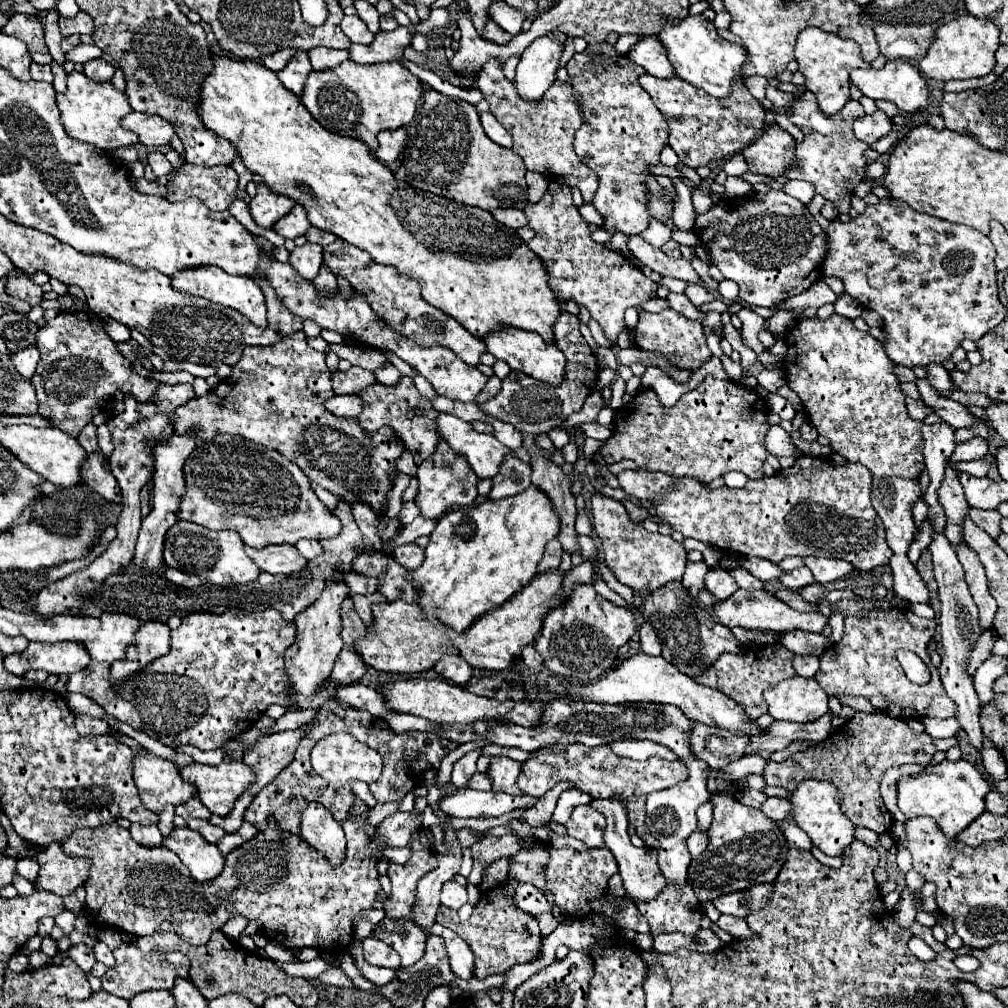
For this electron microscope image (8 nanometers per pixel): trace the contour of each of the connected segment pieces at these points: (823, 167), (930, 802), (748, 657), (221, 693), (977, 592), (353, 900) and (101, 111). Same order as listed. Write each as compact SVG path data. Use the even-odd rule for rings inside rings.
M804 91L804 95L790 107L790 111L792 123L798 125L804 133L804 141L796 143L796 161L784 169L782 175L786 179L802 179L812 183L816 193L832 201L840 213L848 213L854 189L864 179L868 165L864 153L870 149L870 145L860 141L852 131L852 123L858 117L864 117L862 105L858 101L848 101L842 111L828 117L818 109L816 97L810 91Z
M944 759L942 763L928 767L918 775L898 779L898 807L906 817L920 817L920 815L934 817L946 835L956 837L976 817L980 817L986 811L984 797L990 791L992 791L990 781L982 775L978 765L964 759L954 763Z
M772 643L772 645L756 645L756 647L744 647L744 653L724 653L720 655L708 669L704 669L700 675L694 679L702 685L714 687L734 699L738 705L744 707L744 713L750 715L750 719L758 719L760 715L768 713L766 701L762 693L768 687L774 687L776 683L794 677L794 667L792 667L794 653L788 651L782 643Z
M272 607L252 613L242 609L228 609L222 615L192 613L182 619L178 629L172 631L170 653L158 657L154 663L150 663L150 667L146 667L146 671L138 671L134 679L122 685L120 693L110 687L110 665L94 661L68 679L68 691L90 697L114 719L128 723L152 739L160 739L164 745L194 745L200 751L212 751L222 747L224 741L236 739L240 733L252 729L268 705L286 705L286 673L282 655L284 649L294 643L294 635L296 625L286 621L282 613Z
M968 545L956 547L956 553L958 553L958 559L960 559L962 567L964 567L966 581L968 581L970 593L974 597L974 603L978 605L982 627L988 629L992 625L992 621L994 621L996 603L994 603L994 599L992 599L992 595L988 591L988 581L986 581L986 575L984 575L984 567L978 561L978 555Z
M356 797L348 819L342 821L346 855L336 867L306 843L306 839L282 831L270 821L266 831L258 831L246 845L228 853L218 879L206 883L190 879L190 873L180 859L164 845L138 845L128 829L118 823L82 829L66 839L62 849L68 855L92 859L90 877L84 883L84 889L86 911L90 911L90 919L98 927L106 927L108 923L140 937L152 935L162 921L170 921L184 941L202 945L210 939L210 933L220 929L230 917L244 915L260 921L262 933L286 949L296 951L314 947L338 955L348 951L354 939L356 915L374 909L378 891L382 889L378 861L382 859L382 849L386 849L386 845L374 841L378 825L370 825L366 815L366 803ZM258 845L268 845L268 849ZM270 845L274 845L274 849Z
M72 71L68 75L68 91L64 95L56 97L58 107L60 107L60 117L66 127L66 133L74 139L88 141L96 145L98 149L112 149L112 147L122 147L122 145L136 145L138 135L134 131L122 129L120 121L132 113L132 107L128 103L128 97L124 91L118 91L112 81L92 81L84 73Z

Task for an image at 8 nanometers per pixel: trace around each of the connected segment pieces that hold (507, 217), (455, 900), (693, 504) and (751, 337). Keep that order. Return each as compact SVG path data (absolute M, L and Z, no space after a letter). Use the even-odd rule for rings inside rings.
M494 209L492 215L498 223L502 223L504 227L510 227L510 229L518 229L518 227L526 225L526 217L520 209Z
M448 881L442 887L442 905L450 909L460 909L464 903L468 903L468 893L464 885L458 885L456 881Z
M800 455L792 467L780 469L778 473L762 479L748 481L742 489L718 487L710 489L698 479L674 479L666 473L652 471L622 471L618 473L620 489L636 499L652 501L652 507L662 523L668 523L672 531L680 531L684 537L710 543L718 549L762 557L768 561L782 561L788 555L800 557L832 557L844 559L856 565L860 571L872 571L876 567L888 565L892 549L886 545L886 533L882 519L872 507L872 473L862 465L834 465L822 457Z
M740 309L738 311L738 317L742 321L742 329L740 329L740 335L742 335L742 343L746 347L750 347L756 355L764 353L766 347L762 345L762 341L758 339L758 333L766 329L766 321L756 315L752 309Z

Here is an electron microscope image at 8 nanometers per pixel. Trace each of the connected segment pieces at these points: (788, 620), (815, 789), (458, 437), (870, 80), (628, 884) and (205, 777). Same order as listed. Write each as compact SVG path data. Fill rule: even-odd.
M738 589L730 599L716 603L712 609L714 609L714 615L718 617L718 621L730 629L732 627L744 627L744 629L776 631L776 633L786 633L792 629L806 629L806 631L818 631L820 633L830 619L830 617L822 615L820 611L812 611L812 613L796 611L796 609L788 607L784 601L774 599L774 595L768 591L750 591L750 589Z
M806 779L798 785L798 789L790 795L790 801L794 803L792 817L796 825L808 833L812 843L822 849L826 855L842 855L844 849L854 841L854 823L848 819L848 815L840 809L842 793L830 783L830 781L818 781L818 779Z
M440 413L436 417L436 431L458 455L466 457L480 479L494 477L498 473L498 465L510 453L510 449L494 435L478 433L470 423L448 413Z
M904 59L888 61L882 69L852 69L850 81L870 99L888 99L896 103L902 115L912 115L928 105L928 87L920 71Z
M602 799L602 801L592 801L590 803L596 811L600 811L608 825L606 825L606 847L614 853L616 861L618 861L618 869L624 881L624 889L626 895L638 905L638 903L648 903L652 899L656 899L660 895L660 891L666 887L666 879L662 877L662 871L658 867L656 861L656 851L654 849L638 849L630 843L630 835L628 835L628 819L626 819L626 809L622 807L622 803L618 803L618 799Z
M222 761L220 765L194 763L180 769L182 779L198 787L198 797L210 813L226 817L236 799L256 781L256 771L244 761Z

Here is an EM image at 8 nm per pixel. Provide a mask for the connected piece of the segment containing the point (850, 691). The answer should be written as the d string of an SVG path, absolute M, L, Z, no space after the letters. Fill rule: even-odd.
M890 611L890 615L882 615L882 619L844 619L842 639L820 657L820 669L814 677L828 695L866 697L876 711L888 713L896 719L956 717L956 703L946 695L938 679L938 671L926 651L932 635L936 635L936 621L922 619L912 611ZM898 647L906 647L920 655L920 659L932 671L930 683L914 685L906 679L894 655Z

